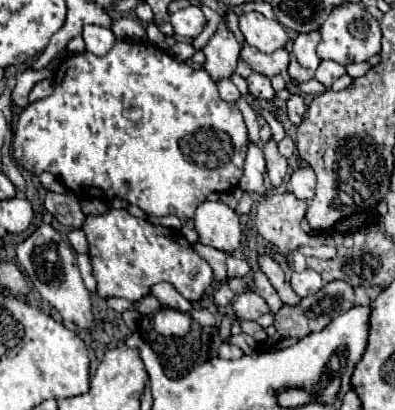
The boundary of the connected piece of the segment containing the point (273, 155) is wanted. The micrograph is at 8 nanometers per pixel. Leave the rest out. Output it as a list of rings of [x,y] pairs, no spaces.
[[[272,140],[264,146],[264,156],[266,156],[266,164],[268,164],[270,184],[274,188],[280,188],[282,180],[286,176],[286,158],[282,158],[282,154],[276,150],[276,142],[272,142]]]

